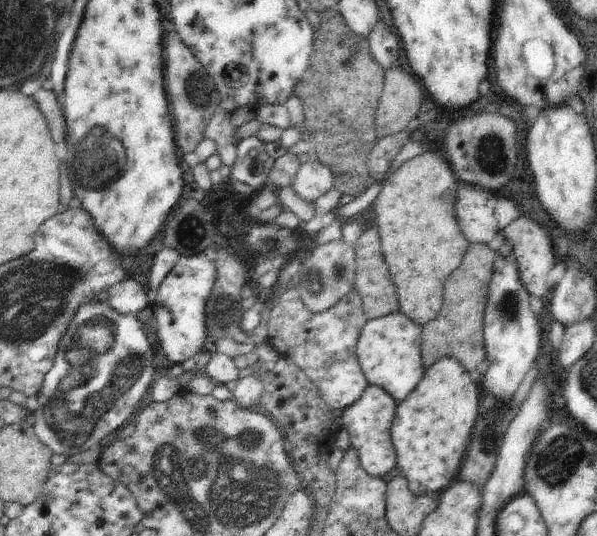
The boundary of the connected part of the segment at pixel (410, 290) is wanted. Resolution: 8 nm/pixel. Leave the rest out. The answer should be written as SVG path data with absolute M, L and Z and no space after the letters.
M425 151L390 172L371 204L382 252L399 298L399 313L423 327L431 323L443 303L447 278L461 265L470 243L459 231L455 201L461 183L447 160Z

